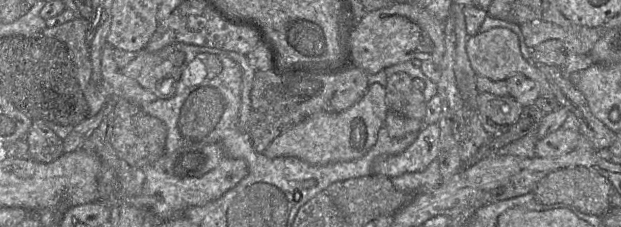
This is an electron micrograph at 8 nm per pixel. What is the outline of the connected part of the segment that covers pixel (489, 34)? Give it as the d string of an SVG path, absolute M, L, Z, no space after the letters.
M495 27L490 30L469 36L466 50L472 69L477 76L483 76L491 80L507 80L514 74L522 74L536 82L539 88L539 96L555 98L551 85L543 73L531 60L526 60L520 51L518 36L505 27Z

